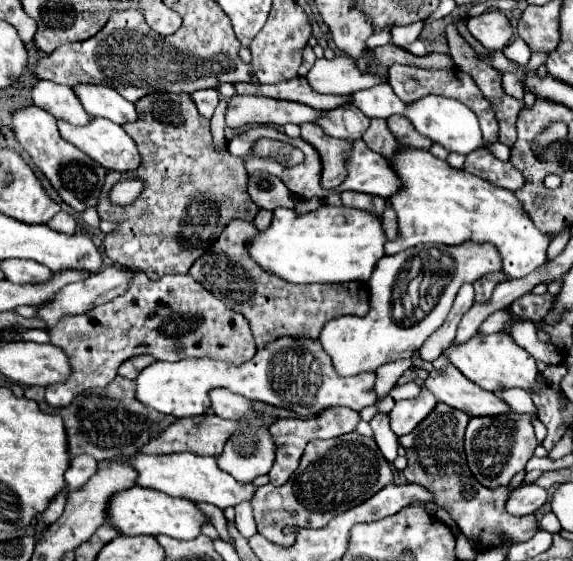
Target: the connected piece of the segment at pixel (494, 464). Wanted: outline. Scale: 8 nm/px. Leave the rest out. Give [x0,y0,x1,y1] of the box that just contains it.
[465,414,537,488]

